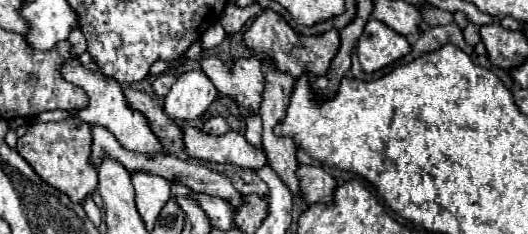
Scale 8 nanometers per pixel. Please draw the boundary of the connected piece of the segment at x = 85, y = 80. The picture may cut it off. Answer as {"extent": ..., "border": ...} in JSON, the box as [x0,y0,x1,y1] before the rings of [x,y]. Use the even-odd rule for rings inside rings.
{"extent":[61,61,163,153],"border":[[[79,61],[67,63],[65,67],[61,67],[61,75],[67,81],[71,81],[71,83],[79,85],[81,89],[85,89],[85,93],[89,95],[89,107],[85,107],[83,111],[77,113],[79,119],[83,119],[89,125],[101,125],[101,127],[109,129],[117,137],[117,141],[125,149],[129,149],[129,151],[137,151],[137,153],[163,153],[163,147],[157,141],[157,137],[151,133],[147,119],[139,111],[133,111],[127,105],[127,101],[123,97],[123,91],[121,91],[121,85],[115,79],[99,75],[99,73],[93,73],[89,69],[85,69]]]}

